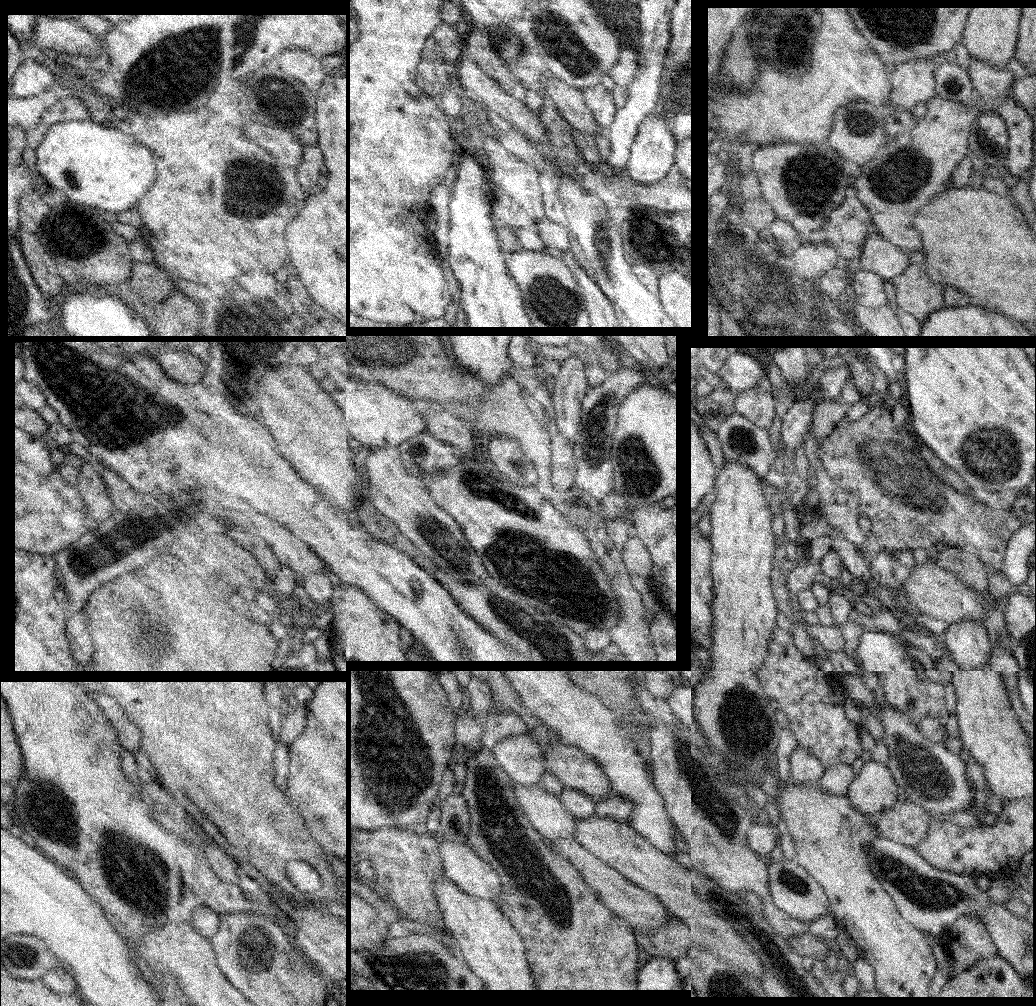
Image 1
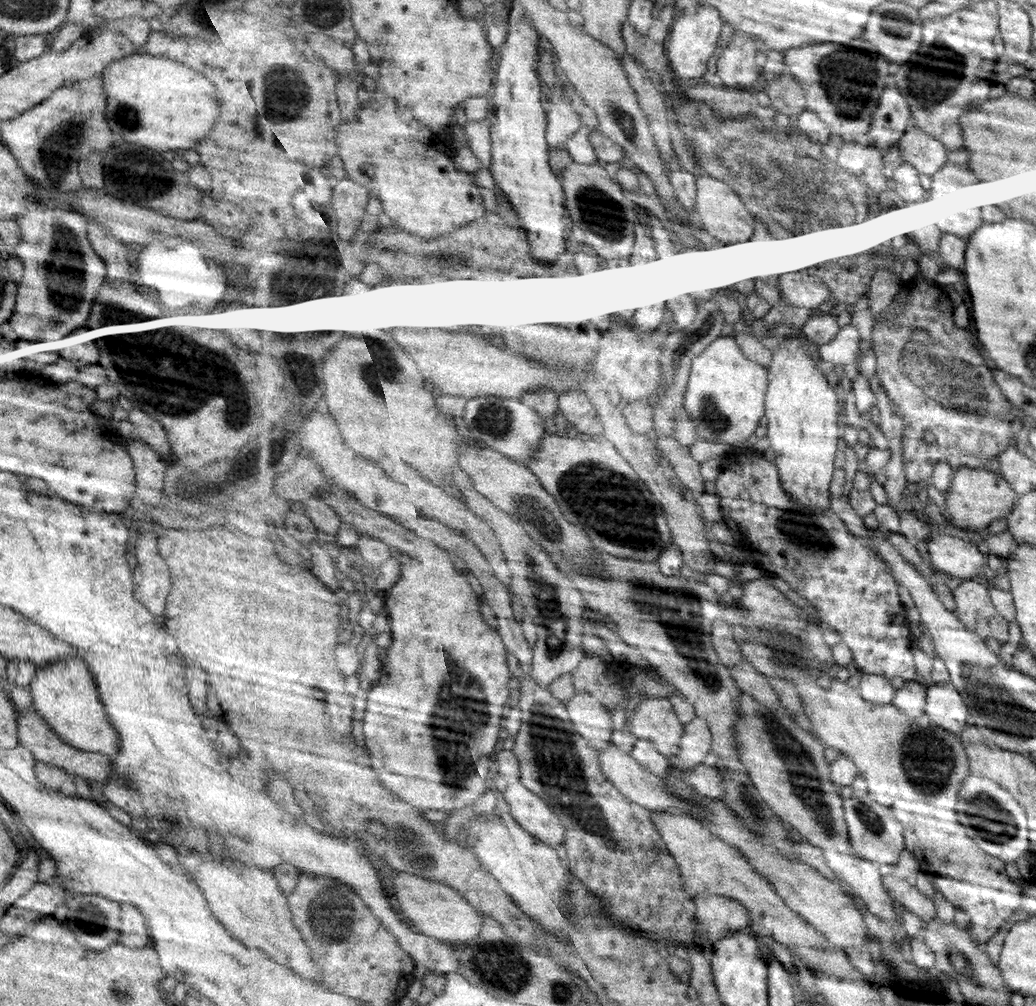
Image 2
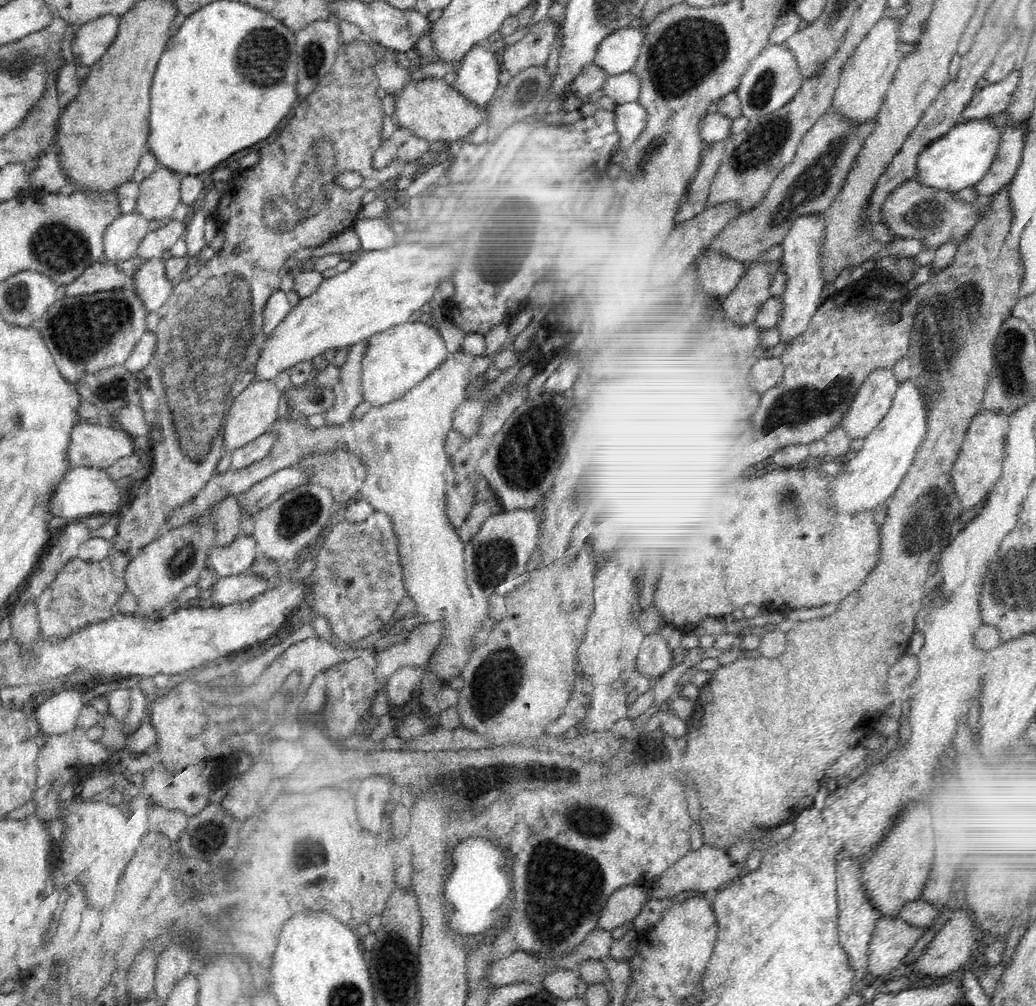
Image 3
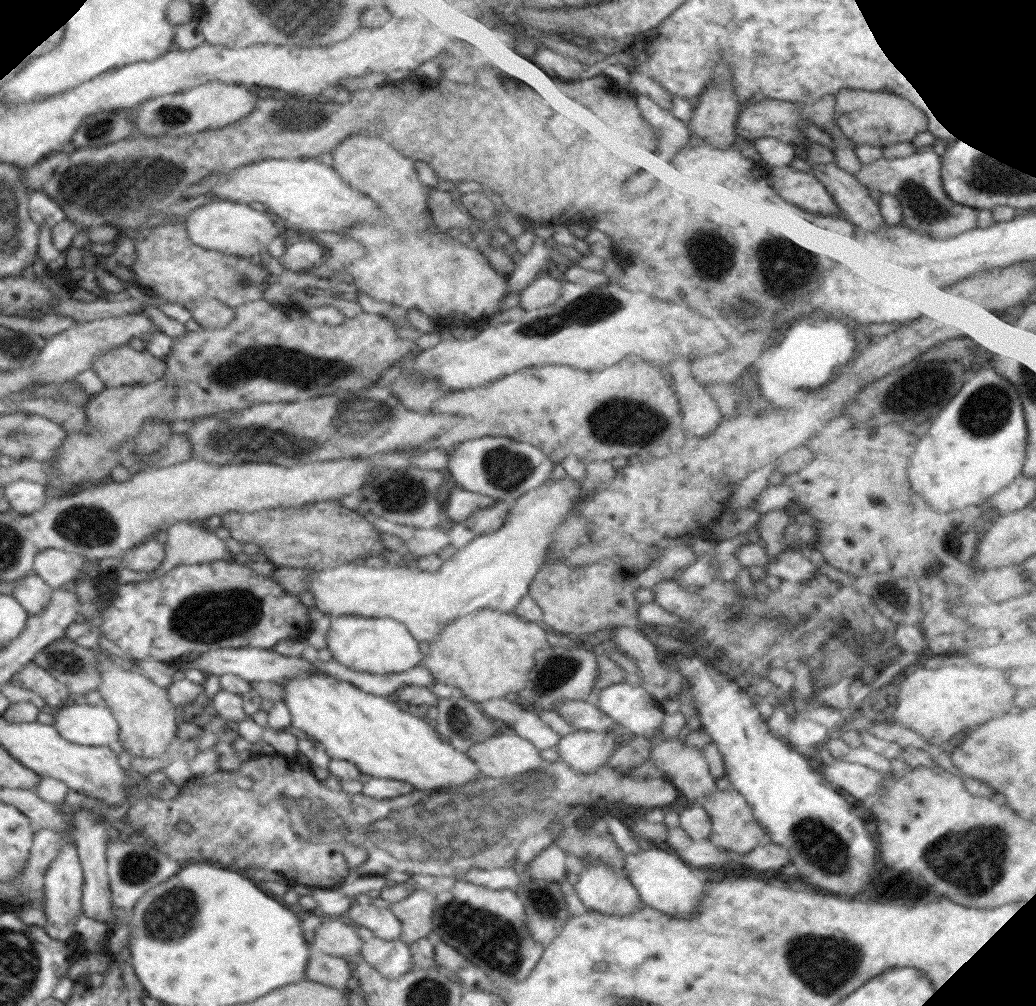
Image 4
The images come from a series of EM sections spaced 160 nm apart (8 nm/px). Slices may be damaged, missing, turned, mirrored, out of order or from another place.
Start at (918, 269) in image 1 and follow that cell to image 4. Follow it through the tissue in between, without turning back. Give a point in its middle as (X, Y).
(333, 939)

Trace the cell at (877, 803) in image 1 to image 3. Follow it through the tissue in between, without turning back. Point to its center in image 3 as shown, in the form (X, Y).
(616, 53)

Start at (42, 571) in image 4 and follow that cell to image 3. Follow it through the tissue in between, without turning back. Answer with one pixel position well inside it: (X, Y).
(631, 116)

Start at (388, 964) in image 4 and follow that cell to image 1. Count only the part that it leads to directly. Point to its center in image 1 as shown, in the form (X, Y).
(888, 262)

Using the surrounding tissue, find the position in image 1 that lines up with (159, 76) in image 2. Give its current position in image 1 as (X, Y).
(110, 143)

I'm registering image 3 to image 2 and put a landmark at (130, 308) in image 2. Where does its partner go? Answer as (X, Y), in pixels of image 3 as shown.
(518, 951)

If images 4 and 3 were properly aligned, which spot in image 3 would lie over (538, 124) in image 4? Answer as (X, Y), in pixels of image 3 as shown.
(804, 728)

